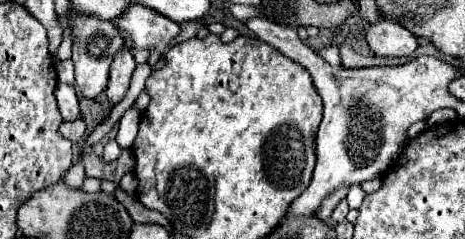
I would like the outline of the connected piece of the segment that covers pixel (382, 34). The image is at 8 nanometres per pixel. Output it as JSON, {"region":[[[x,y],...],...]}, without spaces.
{"region":[[[390,19],[372,23],[364,35],[370,49],[376,55],[384,57],[404,57],[418,47],[416,37],[408,29],[400,27],[400,23],[394,23]]]}

